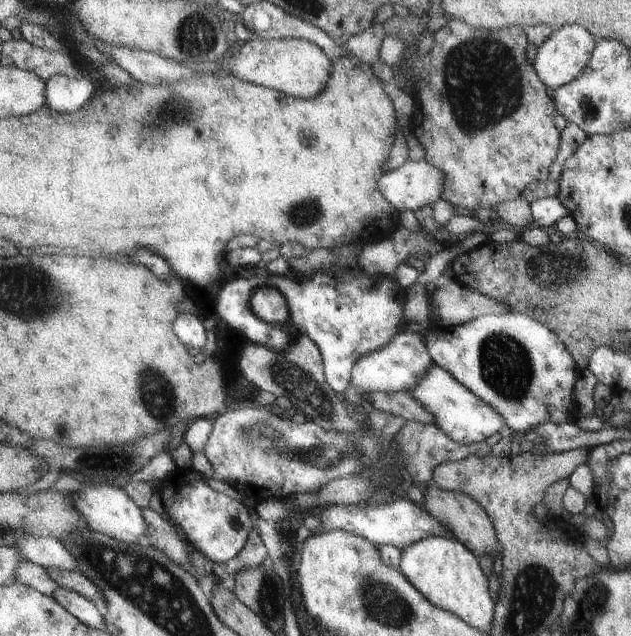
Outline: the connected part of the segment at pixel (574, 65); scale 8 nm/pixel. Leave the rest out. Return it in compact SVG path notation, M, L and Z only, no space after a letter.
M567 25L555 31L541 47L537 47L537 55L533 59L537 75L549 87L549 91L557 91L563 85L569 85L571 81L581 77L581 71L585 69L595 45L597 45L597 39L583 25Z

